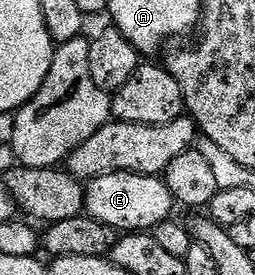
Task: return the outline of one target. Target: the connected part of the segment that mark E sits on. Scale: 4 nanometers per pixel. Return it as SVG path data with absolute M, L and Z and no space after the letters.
M116 172L108 176L96 176L85 183L85 188L85 213L119 232L153 231L155 226L167 221L173 215L170 213L176 210L176 203L165 181L152 174Z

